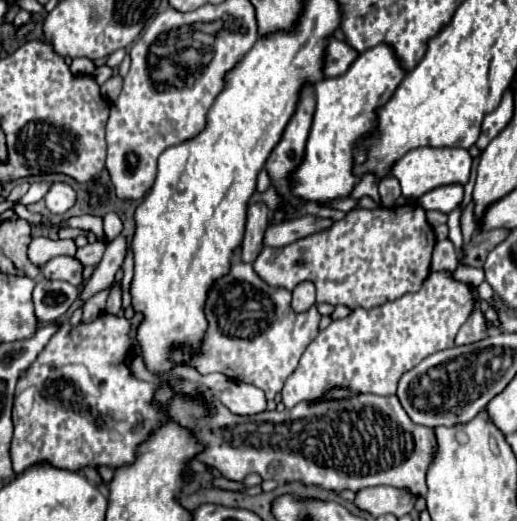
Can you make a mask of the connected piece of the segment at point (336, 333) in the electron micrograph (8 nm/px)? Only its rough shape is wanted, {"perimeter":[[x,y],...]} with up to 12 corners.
{"perimeter":[[471,286],[421,290],[333,320],[283,386],[283,404],[331,386],[389,396],[455,346]]}

